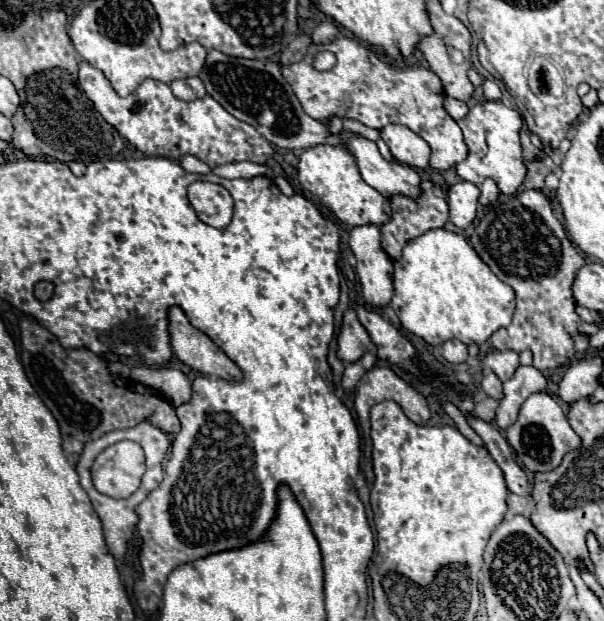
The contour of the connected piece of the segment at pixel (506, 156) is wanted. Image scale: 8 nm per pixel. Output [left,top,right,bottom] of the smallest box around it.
[456,102,526,194]

